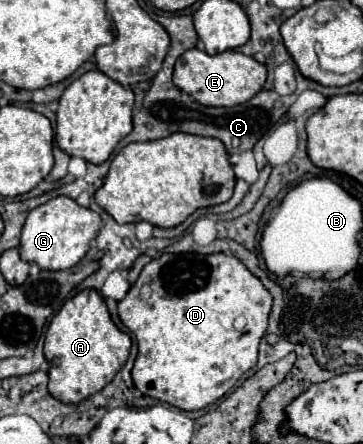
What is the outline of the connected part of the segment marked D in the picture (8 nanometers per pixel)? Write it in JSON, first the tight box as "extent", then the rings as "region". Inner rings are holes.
{"extent":[118,253,272,411],"region":[[[164,253],[160,255],[158,259],[152,259],[142,271],[140,271],[140,277],[136,279],[136,283],[130,287],[130,291],[126,293],[126,297],[122,301],[118,301],[118,317],[120,321],[124,323],[124,327],[128,327],[136,341],[138,341],[138,357],[134,361],[134,367],[132,367],[132,381],[134,381],[134,387],[144,393],[146,397],[152,397],[156,401],[164,401],[164,403],[170,403],[182,411],[198,411],[198,409],[204,409],[206,405],[214,403],[216,399],[220,399],[222,395],[226,395],[234,385],[236,381],[242,377],[242,373],[246,373],[248,369],[252,369],[256,365],[256,359],[258,359],[258,343],[260,339],[264,337],[266,333],[266,327],[268,327],[268,313],[270,313],[270,307],[272,307],[272,295],[266,291],[266,287],[262,287],[260,279],[254,277],[246,265],[234,257],[234,255],[226,255],[226,253],[212,253],[212,255],[196,255],[196,253],[186,253],[186,255],[170,255],[170,253]],[[144,285],[150,285],[152,293],[148,299],[140,299],[140,289]]]}

